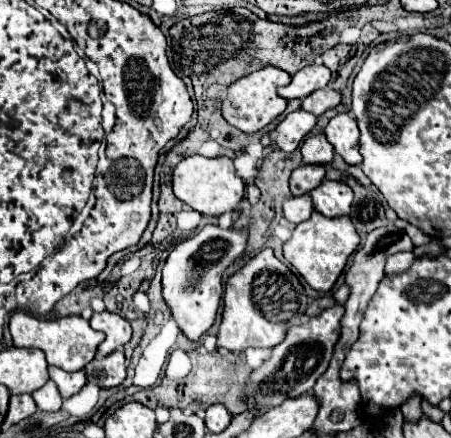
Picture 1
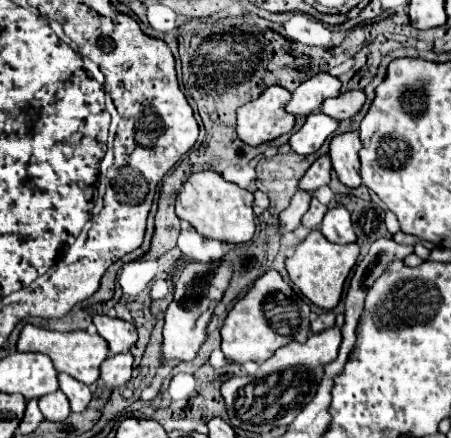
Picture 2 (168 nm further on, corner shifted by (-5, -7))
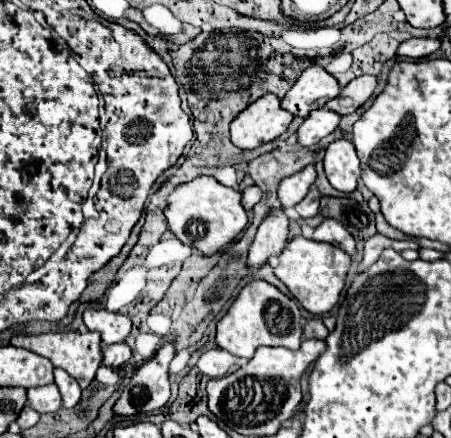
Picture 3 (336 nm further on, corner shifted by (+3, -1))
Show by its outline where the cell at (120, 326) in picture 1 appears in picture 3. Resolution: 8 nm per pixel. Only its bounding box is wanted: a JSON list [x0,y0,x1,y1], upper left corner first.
[84,310,132,344]

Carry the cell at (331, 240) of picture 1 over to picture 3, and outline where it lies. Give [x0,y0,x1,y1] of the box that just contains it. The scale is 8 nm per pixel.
[274,236,350,316]

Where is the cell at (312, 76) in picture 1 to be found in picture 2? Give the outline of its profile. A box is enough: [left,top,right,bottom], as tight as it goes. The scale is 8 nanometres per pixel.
[286,72,340,116]

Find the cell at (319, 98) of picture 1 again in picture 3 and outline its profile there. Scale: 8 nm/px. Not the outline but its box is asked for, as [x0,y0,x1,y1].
[326,74,378,114]

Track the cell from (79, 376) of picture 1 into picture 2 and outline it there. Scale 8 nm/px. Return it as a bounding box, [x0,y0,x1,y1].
[58,374,92,412]

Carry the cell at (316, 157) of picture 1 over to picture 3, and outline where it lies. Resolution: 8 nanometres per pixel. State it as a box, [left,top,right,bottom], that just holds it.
[278,164,316,208]

